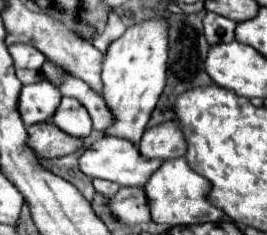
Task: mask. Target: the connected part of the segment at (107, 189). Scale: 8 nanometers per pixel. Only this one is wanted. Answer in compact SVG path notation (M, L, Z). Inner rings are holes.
M94 179L92 183L94 183L96 191L100 191L100 193L102 193L102 195L106 195L106 197L116 195L116 193L118 193L118 189L120 189L120 185L116 185L116 183L112 183L112 181L104 181L104 179Z

